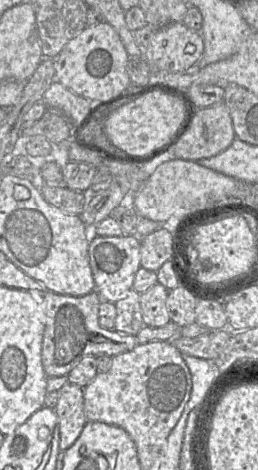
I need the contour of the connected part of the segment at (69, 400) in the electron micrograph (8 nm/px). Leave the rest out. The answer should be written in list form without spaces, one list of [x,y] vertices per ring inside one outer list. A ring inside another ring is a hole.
[[[67,383],[59,391],[60,398],[54,408],[59,422],[59,448],[67,450],[78,439],[87,423],[84,413],[83,388]]]

